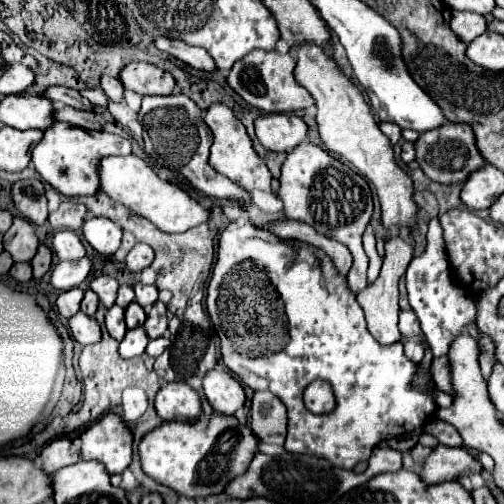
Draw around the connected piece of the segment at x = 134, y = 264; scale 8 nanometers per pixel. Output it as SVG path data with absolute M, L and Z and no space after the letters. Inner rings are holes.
M136 243L126 257L126 267L130 271L142 271L144 267L152 265L152 261L154 261L154 251L150 249L150 245Z

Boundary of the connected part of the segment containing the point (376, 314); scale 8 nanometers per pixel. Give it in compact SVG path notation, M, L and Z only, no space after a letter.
M386 237L384 241L384 265L380 271L380 277L370 283L362 293L358 293L358 303L364 309L366 321L368 321L368 331L374 335L374 339L382 345L392 345L400 341L400 331L398 331L398 283L400 277L406 273L406 265L412 259L412 245L404 241L402 237Z

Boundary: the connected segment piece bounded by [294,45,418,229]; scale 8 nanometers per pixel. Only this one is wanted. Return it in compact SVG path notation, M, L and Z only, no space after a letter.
M298 45L294 55L294 77L302 87L310 91L318 105L316 121L326 149L348 159L368 181L372 181L382 205L382 223L386 229L390 229L392 223L398 227L412 227L418 209L412 201L412 179L402 167L398 167L390 141L374 123L372 111L356 83L342 71L336 59L326 57L326 51L318 49L318 45Z

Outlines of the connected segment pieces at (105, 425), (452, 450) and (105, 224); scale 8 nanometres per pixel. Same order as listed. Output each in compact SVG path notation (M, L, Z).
M110 411L94 421L82 435L82 459L94 459L106 465L106 471L122 473L132 463L134 435L124 419Z
M438 445L424 461L420 471L426 483L444 483L450 479L458 479L462 475L482 473L480 461L476 461L466 449L462 447L446 447Z
M88 217L84 221L82 227L84 239L100 253L100 255L114 255L116 249L120 247L120 239L122 239L122 229L106 219L106 217Z

